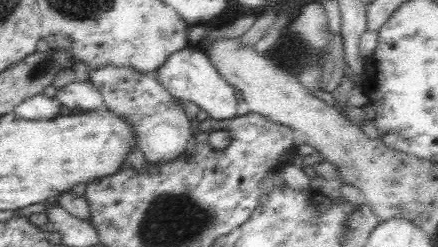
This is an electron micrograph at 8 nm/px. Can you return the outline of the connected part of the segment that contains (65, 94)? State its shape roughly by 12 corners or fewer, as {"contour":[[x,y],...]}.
{"contour":[[76,80],[54,99],[69,110],[104,107],[102,94]]}

